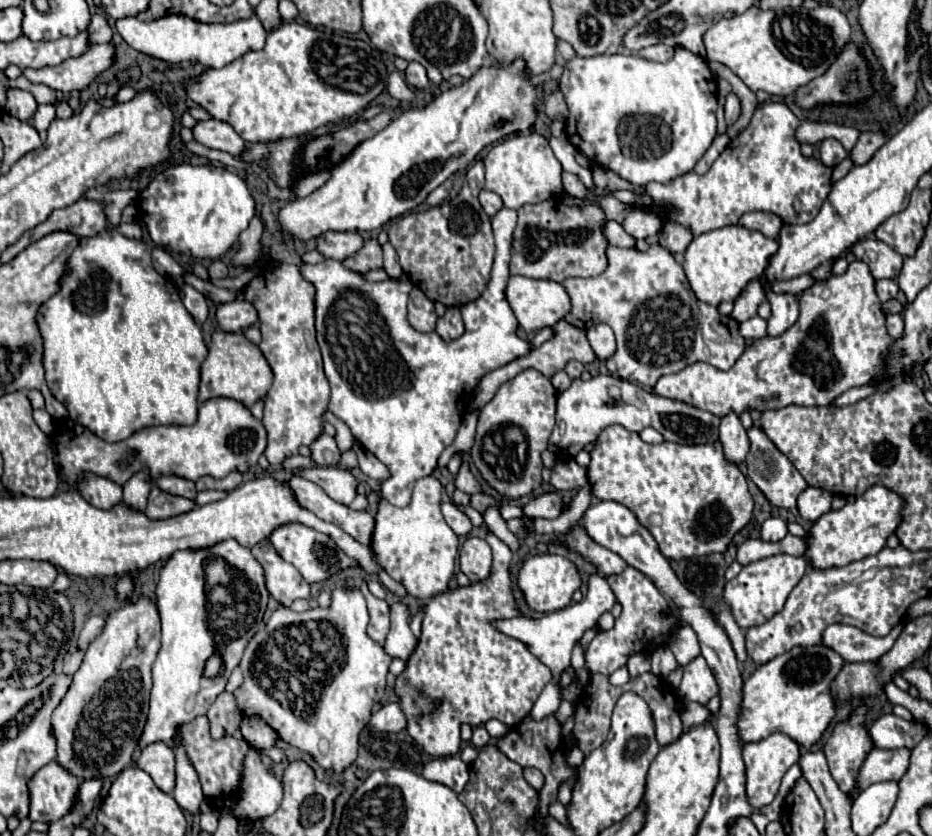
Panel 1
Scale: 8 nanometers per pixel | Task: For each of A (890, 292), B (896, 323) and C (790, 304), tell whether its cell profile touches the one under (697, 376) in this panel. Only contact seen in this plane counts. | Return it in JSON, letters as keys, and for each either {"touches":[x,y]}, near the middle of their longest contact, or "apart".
{"A":{"touches":[876,293]},"B":{"touches":[886,328]},"C":{"touches":[790,325]}}

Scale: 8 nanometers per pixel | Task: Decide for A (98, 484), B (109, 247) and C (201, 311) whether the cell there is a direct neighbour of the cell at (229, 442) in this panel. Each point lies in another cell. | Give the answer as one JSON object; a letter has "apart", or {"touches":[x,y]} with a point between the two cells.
{"A":{"touches":[101,477]},"B":{"touches":[134,431]},"C":"apart"}

